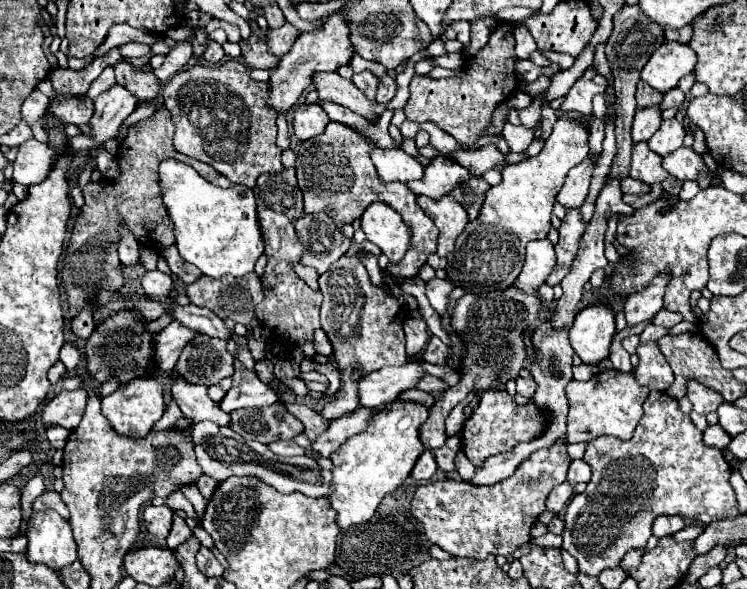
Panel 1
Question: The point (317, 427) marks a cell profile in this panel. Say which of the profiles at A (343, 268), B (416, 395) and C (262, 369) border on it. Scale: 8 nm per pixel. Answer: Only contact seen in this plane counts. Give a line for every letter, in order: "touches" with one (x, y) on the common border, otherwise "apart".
A: touches (323, 417)
B: apart
C: apart

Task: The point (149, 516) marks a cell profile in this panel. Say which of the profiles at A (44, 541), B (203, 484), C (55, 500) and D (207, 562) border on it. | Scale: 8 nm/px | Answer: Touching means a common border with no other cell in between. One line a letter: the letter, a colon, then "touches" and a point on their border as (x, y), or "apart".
A: apart
B: apart
C: apart
D: apart

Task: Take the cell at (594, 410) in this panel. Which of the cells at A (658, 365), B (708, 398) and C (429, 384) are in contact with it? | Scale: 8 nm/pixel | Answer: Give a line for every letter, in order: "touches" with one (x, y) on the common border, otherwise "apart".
A: touches (640, 382)
B: apart
C: apart

